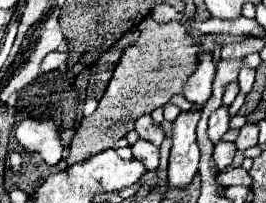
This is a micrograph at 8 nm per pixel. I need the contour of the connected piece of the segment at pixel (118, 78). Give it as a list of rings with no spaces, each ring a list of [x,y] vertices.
[[[143,19],[139,29],[141,29],[139,41],[127,47],[127,51],[123,53],[107,85],[107,91],[99,101],[99,107],[95,109],[93,115],[81,119],[81,125],[69,147],[69,157],[65,159],[67,165],[83,163],[91,155],[97,155],[99,151],[113,149],[119,139],[123,139],[129,131],[135,129],[135,121],[141,115],[151,115],[157,107],[169,103],[173,95],[183,93],[183,83],[187,83],[191,71],[195,71],[197,45],[213,53],[215,45],[227,45],[249,37],[249,35],[203,35],[199,41],[195,41],[193,35],[187,33],[179,23],[161,25],[155,23],[153,19]]]

